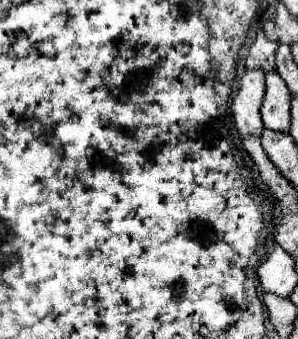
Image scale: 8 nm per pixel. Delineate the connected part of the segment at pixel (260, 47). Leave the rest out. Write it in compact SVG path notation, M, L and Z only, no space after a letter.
M258 30L258 36L254 44L250 46L250 54L246 58L246 68L256 68L262 72L272 72L276 70L276 48L278 42L270 42L262 30Z

